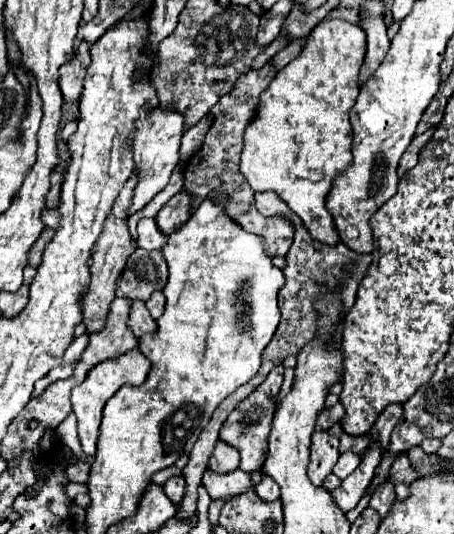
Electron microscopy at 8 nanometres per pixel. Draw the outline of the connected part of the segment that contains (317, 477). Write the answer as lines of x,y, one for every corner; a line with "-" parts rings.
314,432
310,444
310,464
308,478
312,484
320,486
328,474
332,474
334,464
338,462
338,438
330,432

